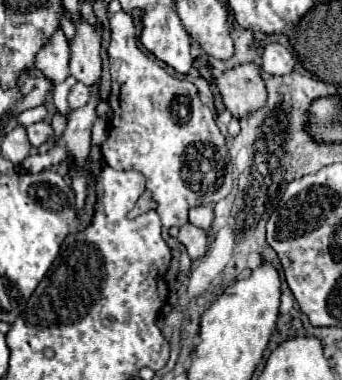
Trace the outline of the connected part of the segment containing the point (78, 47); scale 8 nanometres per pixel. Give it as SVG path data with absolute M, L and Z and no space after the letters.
M80 19L76 37L70 45L70 73L86 87L98 85L102 77L102 49L100 35L94 27Z

